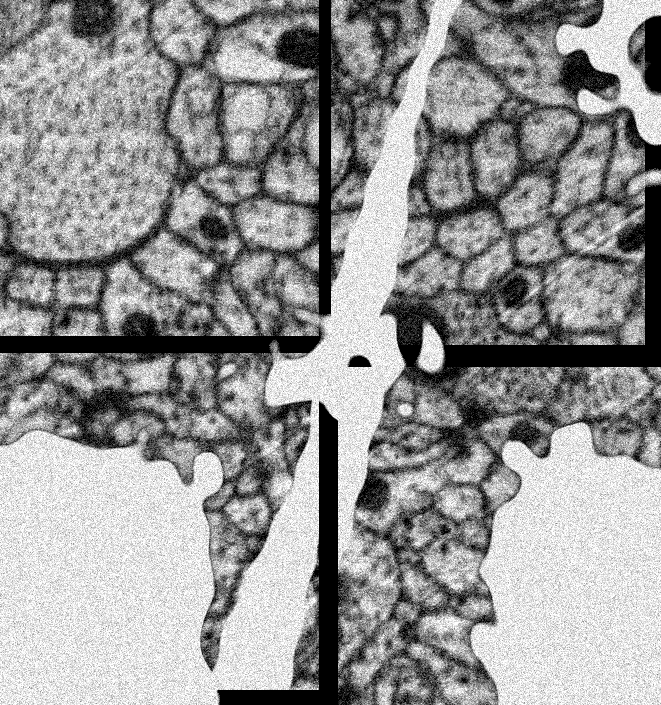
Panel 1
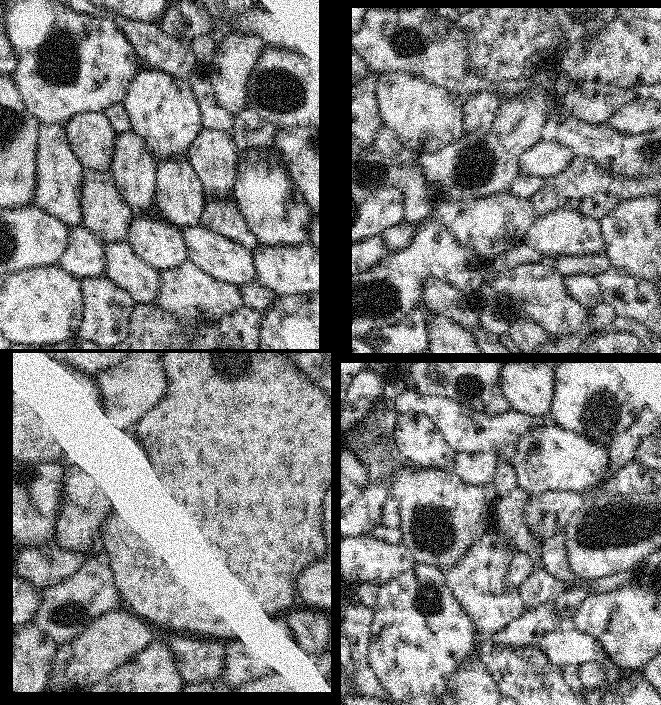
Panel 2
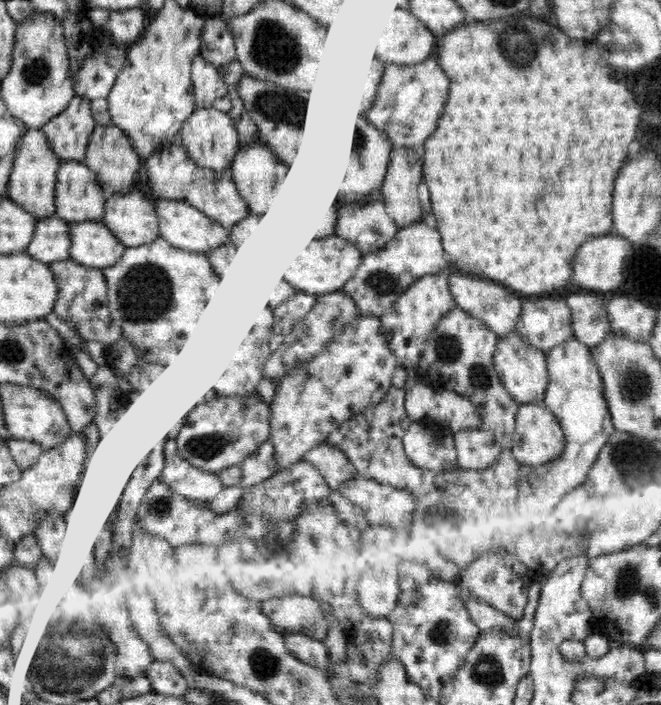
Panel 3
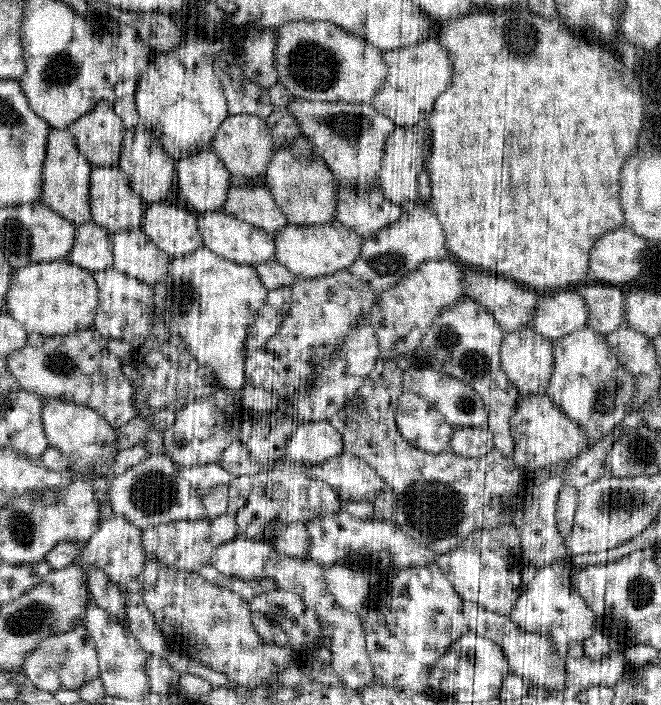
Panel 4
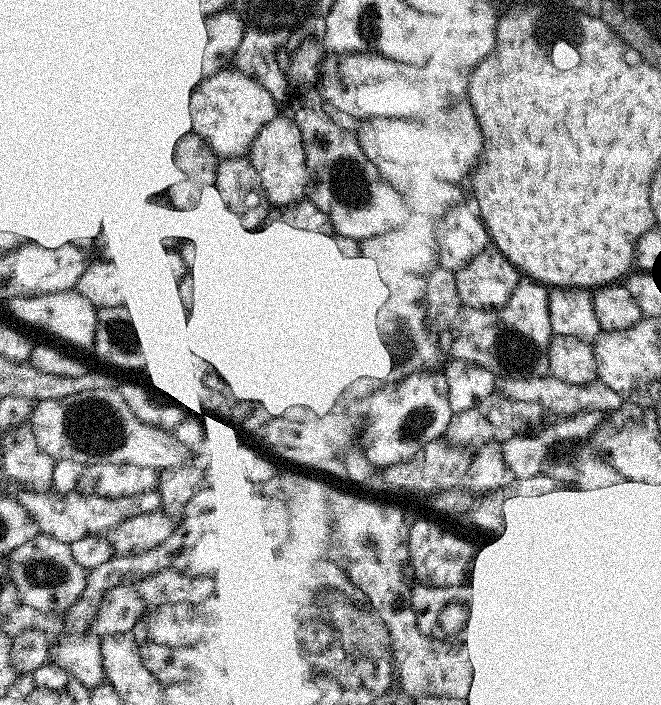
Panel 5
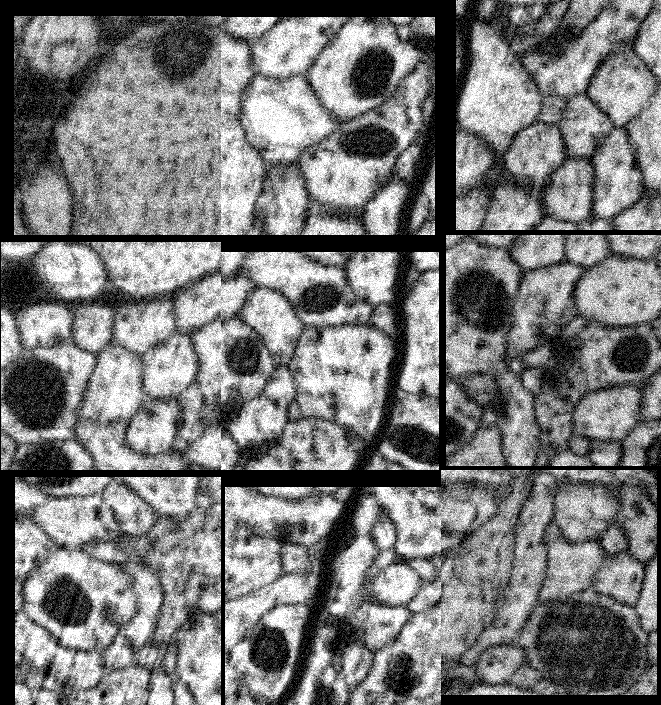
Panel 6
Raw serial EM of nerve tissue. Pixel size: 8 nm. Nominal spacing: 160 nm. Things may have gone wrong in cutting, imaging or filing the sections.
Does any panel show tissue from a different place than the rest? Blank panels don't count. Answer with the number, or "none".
none

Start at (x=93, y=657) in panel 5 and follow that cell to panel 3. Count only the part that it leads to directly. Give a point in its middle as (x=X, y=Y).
(x=68, y=658)

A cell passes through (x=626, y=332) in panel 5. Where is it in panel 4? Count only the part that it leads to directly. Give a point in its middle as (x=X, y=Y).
(x=588, y=384)

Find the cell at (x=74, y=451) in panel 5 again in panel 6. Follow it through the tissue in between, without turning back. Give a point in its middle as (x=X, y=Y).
(x=605, y=415)

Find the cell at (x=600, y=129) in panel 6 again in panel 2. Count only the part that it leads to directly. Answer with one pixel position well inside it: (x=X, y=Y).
(x=92, y=138)

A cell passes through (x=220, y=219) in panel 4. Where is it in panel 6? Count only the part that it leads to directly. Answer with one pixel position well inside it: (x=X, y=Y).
(x=461, y=218)

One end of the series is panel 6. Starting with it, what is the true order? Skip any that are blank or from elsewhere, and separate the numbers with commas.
6, 3, 4, 2, 1, 5

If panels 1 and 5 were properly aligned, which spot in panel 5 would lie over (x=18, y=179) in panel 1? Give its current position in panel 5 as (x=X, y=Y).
(x=612, y=200)

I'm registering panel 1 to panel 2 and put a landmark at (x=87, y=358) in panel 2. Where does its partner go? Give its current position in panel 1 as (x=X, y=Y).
(x=235, y=9)

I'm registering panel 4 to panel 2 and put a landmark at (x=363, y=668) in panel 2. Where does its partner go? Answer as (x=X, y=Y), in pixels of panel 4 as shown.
(x=363, y=650)

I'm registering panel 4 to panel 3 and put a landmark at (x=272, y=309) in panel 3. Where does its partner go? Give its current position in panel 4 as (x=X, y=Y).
(x=260, y=297)

